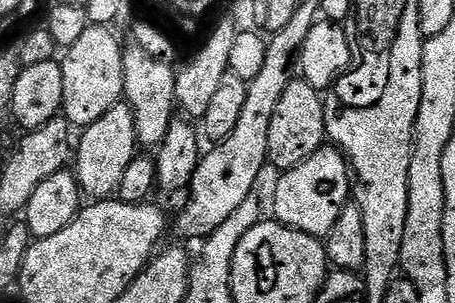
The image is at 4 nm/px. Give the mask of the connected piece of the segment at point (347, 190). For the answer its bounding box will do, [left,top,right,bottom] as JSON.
[273,147,352,239]

